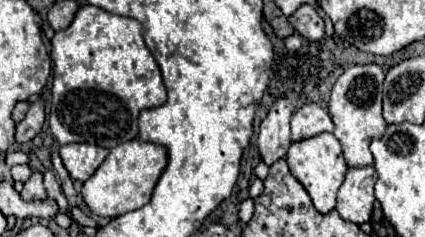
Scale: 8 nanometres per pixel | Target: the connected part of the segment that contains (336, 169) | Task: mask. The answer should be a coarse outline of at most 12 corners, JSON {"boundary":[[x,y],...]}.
{"boundary":[[333,133],[293,141],[291,175],[319,213],[335,209],[347,165]]}

